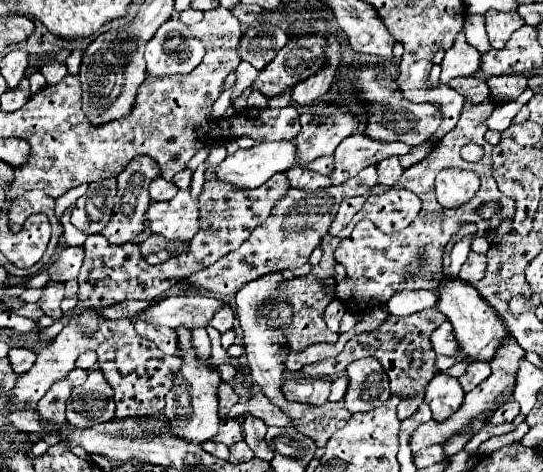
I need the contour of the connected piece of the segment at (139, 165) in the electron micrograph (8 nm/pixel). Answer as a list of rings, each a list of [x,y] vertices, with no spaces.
[[[135,156],[135,160],[131,160],[131,164],[127,164],[127,168],[117,176],[119,182],[117,182],[117,198],[115,198],[113,216],[107,224],[107,228],[103,228],[103,232],[101,232],[111,244],[133,242],[137,238],[137,234],[143,232],[143,228],[145,228],[143,214],[151,202],[149,184],[155,176],[159,176],[159,166],[149,156]]]

